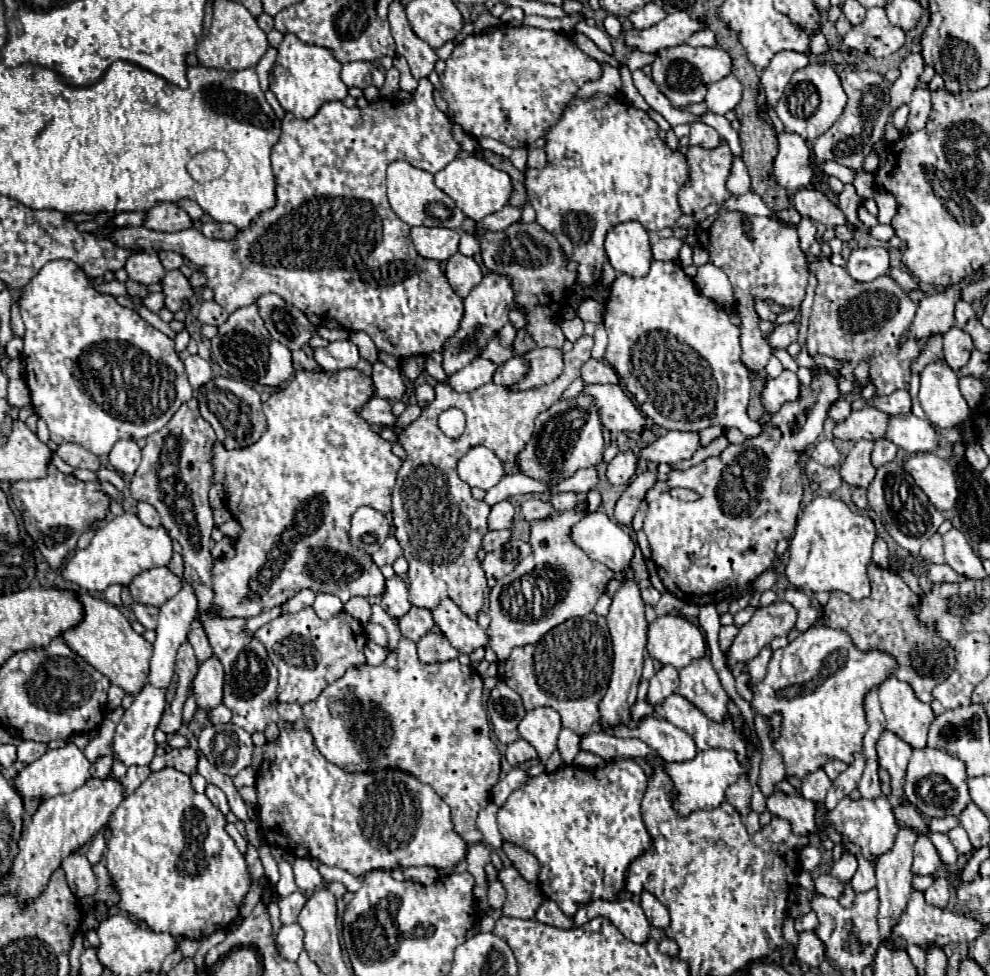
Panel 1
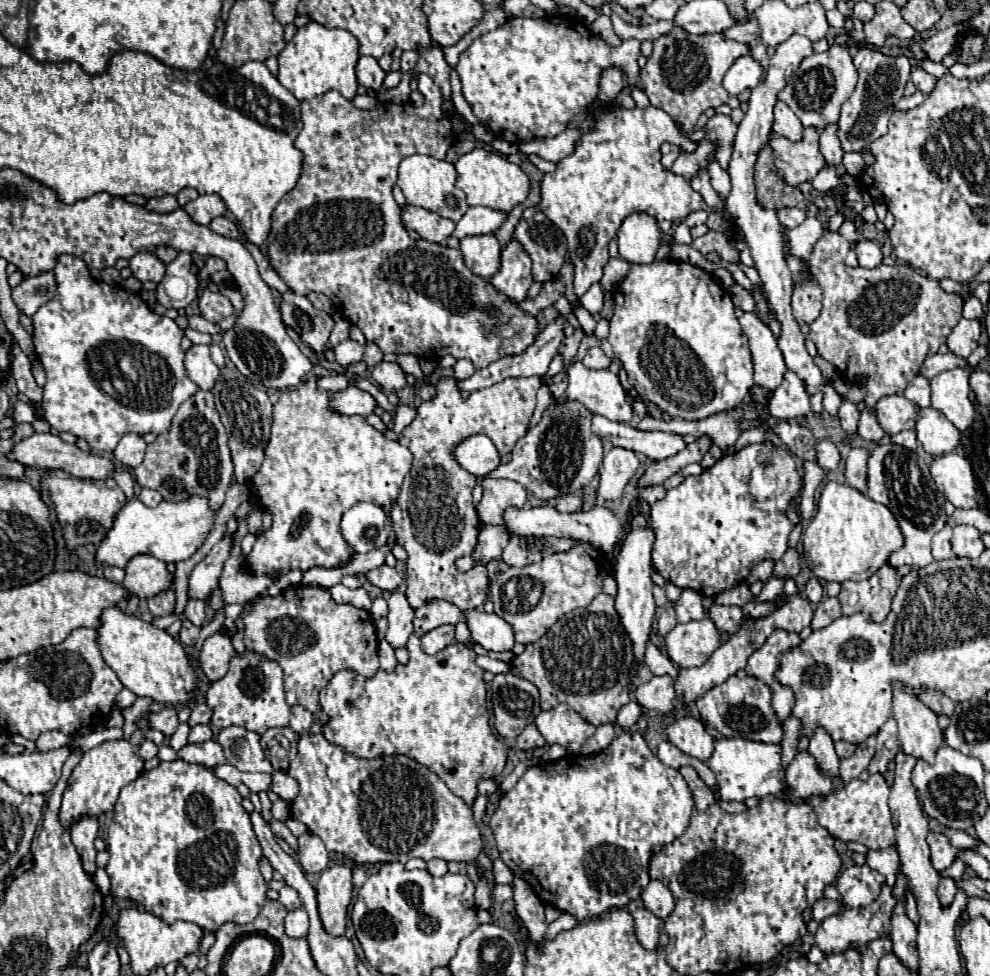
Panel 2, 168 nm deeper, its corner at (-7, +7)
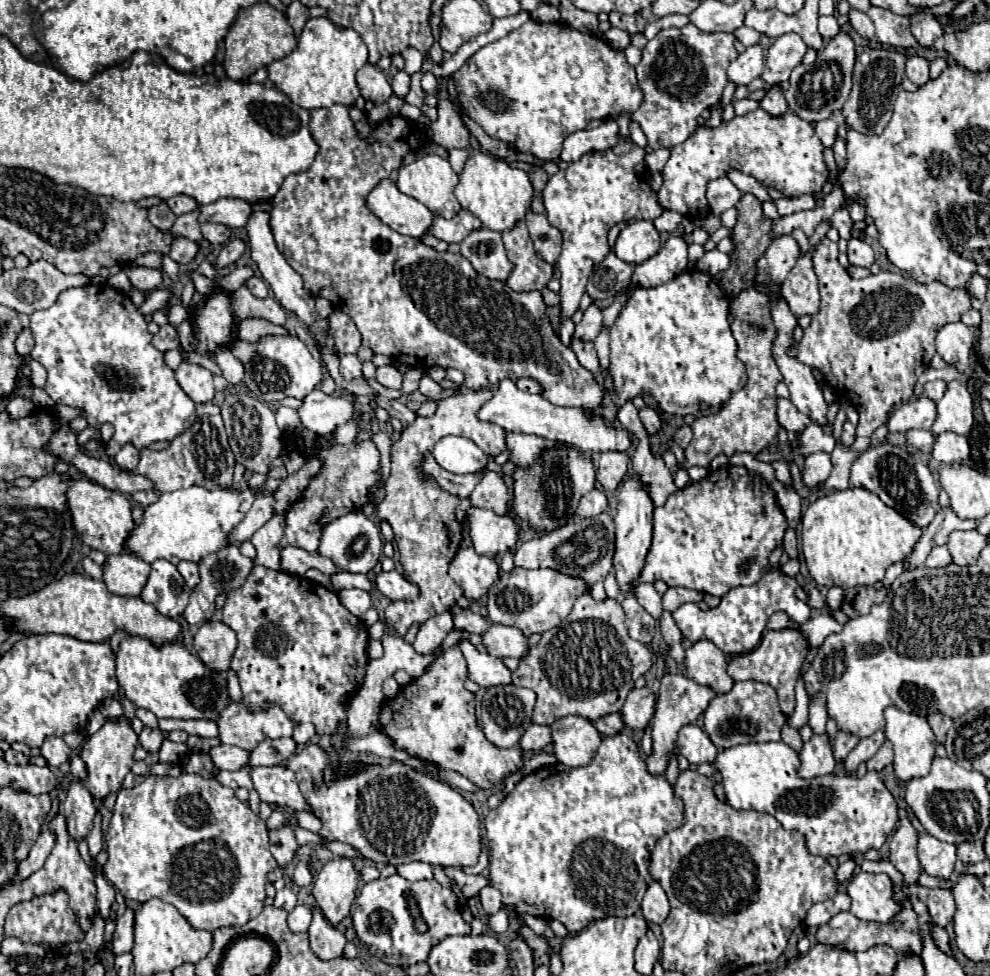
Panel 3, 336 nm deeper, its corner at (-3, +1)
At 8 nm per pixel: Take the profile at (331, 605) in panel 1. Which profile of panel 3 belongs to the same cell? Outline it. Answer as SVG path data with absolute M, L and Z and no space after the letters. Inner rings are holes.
M357 588L339 592L339 600L341 600L341 604L343 604L353 616L363 616L363 614L369 610L369 606L371 606L369 594L363 592L363 590L357 590Z

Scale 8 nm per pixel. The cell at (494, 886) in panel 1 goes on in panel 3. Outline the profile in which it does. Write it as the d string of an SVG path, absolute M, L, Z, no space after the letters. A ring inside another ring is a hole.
M485 886L485 888L479 892L479 896L481 896L483 910L485 910L487 914L495 914L497 910L501 910L501 908L503 908L501 892L499 892L497 888L493 888L493 886Z

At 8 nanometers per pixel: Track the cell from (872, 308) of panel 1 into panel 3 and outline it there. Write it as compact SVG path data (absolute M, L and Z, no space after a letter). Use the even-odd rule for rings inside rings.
M827 238L819 242L813 254L813 266L819 278L821 308L811 318L811 324L797 346L797 358L807 366L819 368L825 382L835 390L835 396L839 400L851 402L857 408L857 436L869 438L879 426L887 422L887 412L891 410L891 406L901 404L913 396L919 374L929 368L929 362L935 354L935 334L941 326L959 322L961 314L971 308L971 296L963 288L947 288L937 280L931 284L919 284L909 276L905 280L903 274L885 270L881 270L879 274L871 274L865 280L853 280L837 262L837 254L837 244Z

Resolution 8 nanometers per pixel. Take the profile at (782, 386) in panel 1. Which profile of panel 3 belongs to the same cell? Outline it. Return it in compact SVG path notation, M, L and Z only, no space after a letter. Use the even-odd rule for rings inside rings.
M779 398L777 400L777 418L779 418L779 424L791 434L803 432L805 426L811 422L809 416L801 414L787 398Z

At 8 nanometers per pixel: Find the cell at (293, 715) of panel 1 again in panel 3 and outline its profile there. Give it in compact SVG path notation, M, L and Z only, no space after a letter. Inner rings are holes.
M295 724L293 740L295 740L299 746L305 746L305 744L311 742L313 738L315 738L315 726L313 726L313 724Z

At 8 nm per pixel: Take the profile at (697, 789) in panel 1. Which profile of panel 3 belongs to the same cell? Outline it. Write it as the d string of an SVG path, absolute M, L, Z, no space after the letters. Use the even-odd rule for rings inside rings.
M765 742L765 744L739 744L731 746L727 750L719 750L715 758L715 768L719 770L723 778L725 798L735 810L759 810L775 816L779 824L787 830L799 830L807 838L807 848L811 854L819 856L841 856L841 854L865 854L871 848L881 848L889 834L895 830L897 824L897 802L885 788L879 774L867 772L863 778L857 778L853 774L835 776L827 774L821 778L803 780L797 776L799 768L799 756L795 750L791 750L785 742Z

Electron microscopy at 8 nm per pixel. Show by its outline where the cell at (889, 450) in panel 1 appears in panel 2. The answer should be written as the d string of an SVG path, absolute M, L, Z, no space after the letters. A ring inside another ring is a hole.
M915 430L899 432L899 434L891 436L891 442L899 444L899 446L905 446L907 450L915 450L917 448L917 434L915 434Z

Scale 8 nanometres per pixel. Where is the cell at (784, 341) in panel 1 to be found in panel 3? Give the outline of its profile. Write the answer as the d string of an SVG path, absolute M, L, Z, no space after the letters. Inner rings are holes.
M823 222L815 234L809 238L809 250L803 258L797 260L795 268L789 272L785 282L781 284L781 294L787 300L791 312L799 316L815 316L819 312L819 284L813 272L813 252L821 238L825 238L829 230L829 222Z

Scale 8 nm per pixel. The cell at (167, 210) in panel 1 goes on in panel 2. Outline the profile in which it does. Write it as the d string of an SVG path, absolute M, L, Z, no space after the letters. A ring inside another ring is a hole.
M205 194L205 196L199 196L197 200L189 202L185 206L185 210L195 222L207 226L213 218L223 216L227 212L227 206L219 194Z

